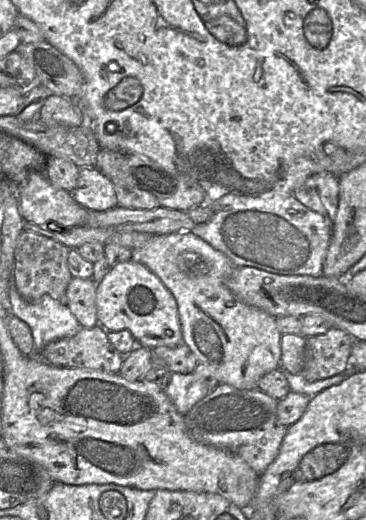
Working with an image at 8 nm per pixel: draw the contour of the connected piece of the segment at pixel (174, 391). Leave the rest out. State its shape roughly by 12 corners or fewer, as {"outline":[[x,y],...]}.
{"outline":[[172,373],[165,390],[183,416],[209,392],[193,373]]}

